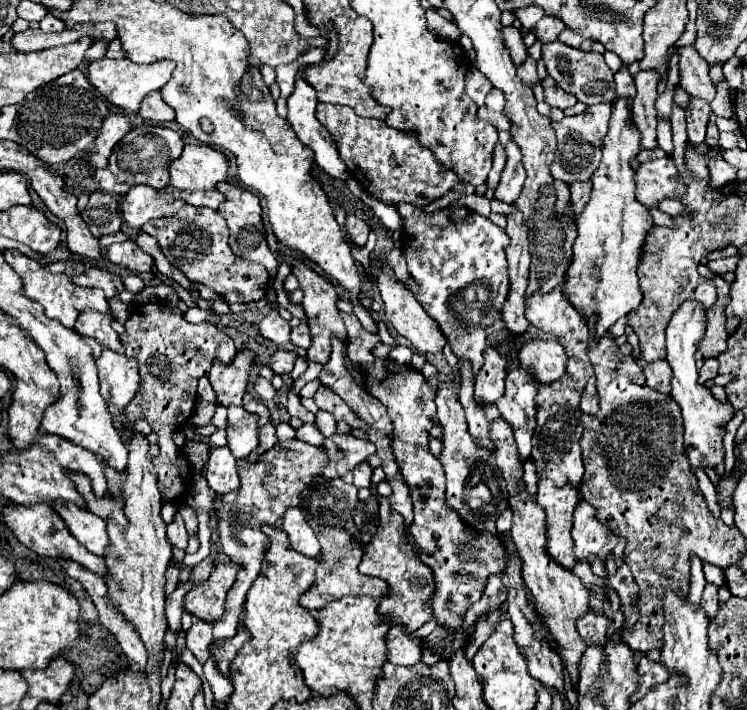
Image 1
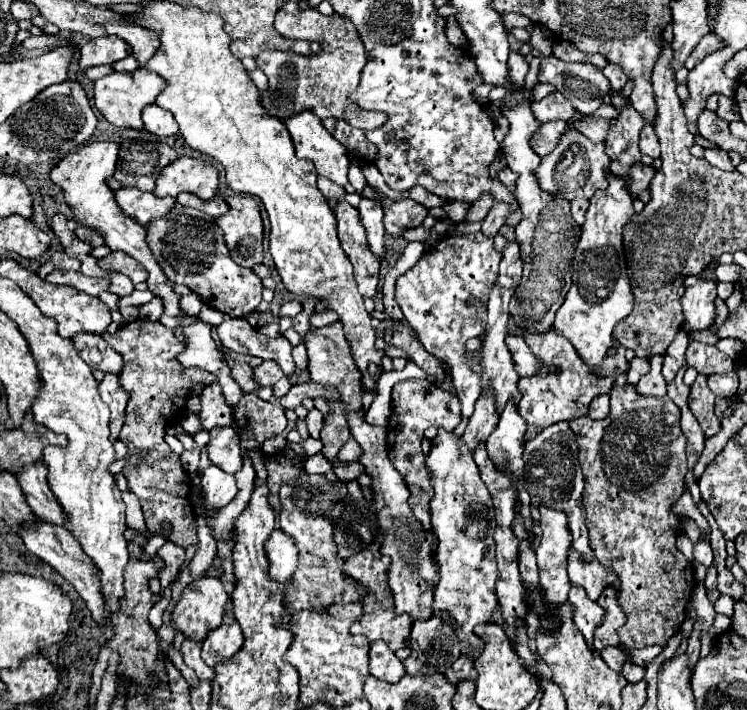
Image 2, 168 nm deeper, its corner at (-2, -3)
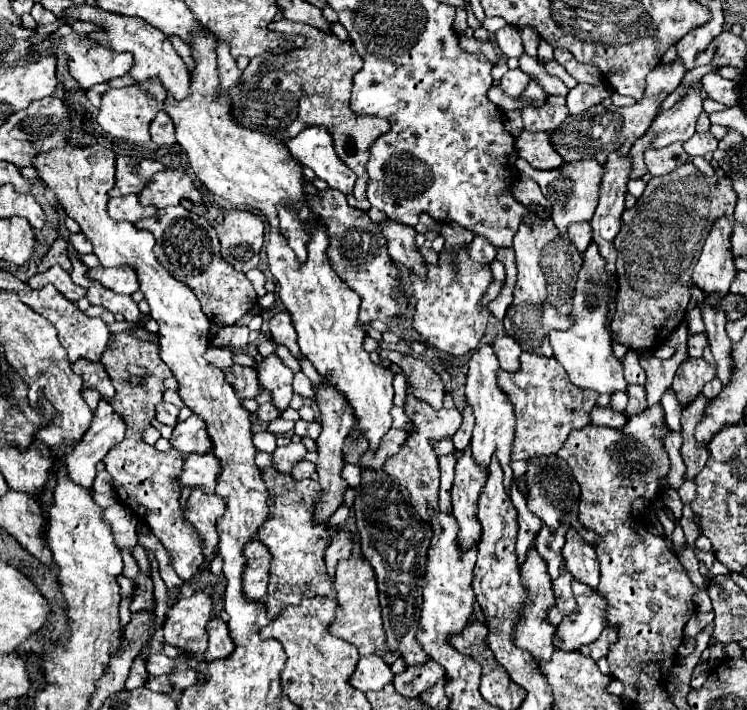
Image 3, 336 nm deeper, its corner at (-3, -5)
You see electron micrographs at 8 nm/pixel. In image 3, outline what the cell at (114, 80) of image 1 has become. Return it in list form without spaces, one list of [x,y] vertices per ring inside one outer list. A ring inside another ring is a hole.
[[[131,85],[123,89],[109,89],[103,95],[99,109],[99,125],[105,133],[131,141],[149,141],[149,123],[155,119],[161,105],[147,97],[143,85]]]

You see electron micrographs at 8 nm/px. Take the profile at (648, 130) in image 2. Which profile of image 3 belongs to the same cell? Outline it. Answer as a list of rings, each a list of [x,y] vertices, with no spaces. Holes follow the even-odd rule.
[[[678,141],[665,147],[665,149],[651,149],[645,153],[645,165],[651,177],[661,177],[671,173],[675,167],[683,165],[689,155],[683,149],[683,142]]]

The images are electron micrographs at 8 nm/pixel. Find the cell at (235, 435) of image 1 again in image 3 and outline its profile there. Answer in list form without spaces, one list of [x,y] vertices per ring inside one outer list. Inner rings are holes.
[[[207,453],[207,455],[187,455],[183,463],[183,471],[177,477],[177,483],[181,487],[201,489],[203,493],[215,491],[215,475],[219,475],[219,461]]]

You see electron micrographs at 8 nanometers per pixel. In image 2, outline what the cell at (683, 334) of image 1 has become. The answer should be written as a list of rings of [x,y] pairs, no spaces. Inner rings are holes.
[[[716,279],[692,285],[682,295],[680,303],[684,309],[684,333],[690,337],[696,331],[704,331],[714,321],[714,299]]]

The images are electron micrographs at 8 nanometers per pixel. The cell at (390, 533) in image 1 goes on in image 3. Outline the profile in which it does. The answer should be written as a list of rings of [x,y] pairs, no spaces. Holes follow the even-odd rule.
[[[345,559],[337,565],[335,581],[333,587],[337,591],[337,615],[329,623],[329,633],[333,637],[339,637],[351,645],[357,647],[359,655],[381,655],[381,659],[391,665],[399,659],[393,651],[387,651],[385,639],[383,639],[383,621],[381,621],[381,611],[379,611],[379,597],[377,597],[377,581],[373,567],[365,559]]]

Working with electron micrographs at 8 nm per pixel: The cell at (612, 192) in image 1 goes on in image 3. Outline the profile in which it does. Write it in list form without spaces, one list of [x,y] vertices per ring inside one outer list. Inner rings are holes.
[[[595,243],[587,247],[583,253],[583,267],[579,271],[577,279],[577,291],[573,299],[573,327],[569,331],[551,331],[549,341],[555,351],[555,359],[565,367],[569,379],[579,389],[589,389],[595,393],[617,393],[627,389],[627,381],[623,377],[623,365],[611,355],[611,339],[609,331],[605,329],[607,319],[607,303],[609,303],[609,291],[607,291],[607,279],[609,275],[603,271],[603,257],[599,255],[599,249]]]

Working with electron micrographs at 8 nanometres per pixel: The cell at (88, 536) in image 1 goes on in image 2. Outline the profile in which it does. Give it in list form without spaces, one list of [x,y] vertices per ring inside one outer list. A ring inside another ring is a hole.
[[[32,465],[30,469],[22,469],[22,473],[18,473],[18,481],[24,489],[26,500],[30,501],[30,507],[38,513],[38,517],[62,527],[66,525],[66,511],[58,503],[56,495],[50,491],[46,473],[48,471],[44,465]]]

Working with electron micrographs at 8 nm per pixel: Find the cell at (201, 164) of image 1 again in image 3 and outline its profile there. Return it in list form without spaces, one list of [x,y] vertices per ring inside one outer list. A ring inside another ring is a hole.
[[[179,169],[157,173],[155,179],[151,179],[151,183],[147,183],[147,187],[139,193],[141,205],[155,205],[157,209],[177,205],[181,199],[189,199],[193,205],[203,203],[201,193],[195,189],[189,175]]]

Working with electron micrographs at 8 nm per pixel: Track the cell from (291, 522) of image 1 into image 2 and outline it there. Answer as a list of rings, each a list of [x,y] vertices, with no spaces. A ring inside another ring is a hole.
[[[274,529],[270,539],[266,541],[266,553],[270,557],[270,577],[276,581],[288,581],[298,567],[300,549],[288,533],[282,529]]]

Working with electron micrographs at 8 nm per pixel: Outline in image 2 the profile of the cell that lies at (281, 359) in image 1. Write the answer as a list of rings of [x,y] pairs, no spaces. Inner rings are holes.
[[[264,361],[260,367],[254,369],[254,379],[266,387],[266,385],[274,385],[276,381],[280,381],[284,377],[284,371],[280,369],[280,365],[276,365],[276,361]]]

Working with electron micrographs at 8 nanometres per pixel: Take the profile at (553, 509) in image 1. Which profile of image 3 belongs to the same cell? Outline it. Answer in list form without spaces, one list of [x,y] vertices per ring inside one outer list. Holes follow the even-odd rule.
[[[535,547],[529,549],[527,553],[527,561],[521,567],[521,575],[523,575],[523,587],[527,591],[527,603],[519,609],[519,617],[513,623],[513,645],[529,651],[531,657],[539,663],[539,661],[549,661],[553,655],[553,643],[551,643],[551,635],[555,633],[555,627],[547,623],[547,607],[551,607],[553,603],[553,595],[551,595],[551,579],[547,579],[547,569],[543,567],[543,559],[539,559],[539,555],[535,555]]]

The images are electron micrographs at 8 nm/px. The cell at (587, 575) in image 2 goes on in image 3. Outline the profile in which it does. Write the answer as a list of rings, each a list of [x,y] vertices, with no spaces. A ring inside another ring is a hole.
[[[573,581],[573,597],[577,601],[577,611],[567,615],[563,623],[557,625],[553,635],[555,649],[577,651],[581,645],[593,643],[605,629],[603,607],[607,603],[599,599],[599,593]]]

